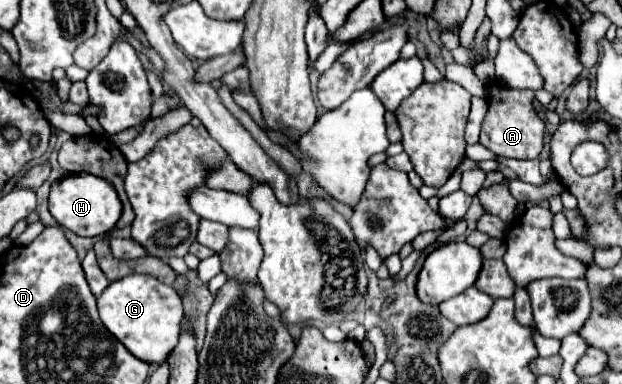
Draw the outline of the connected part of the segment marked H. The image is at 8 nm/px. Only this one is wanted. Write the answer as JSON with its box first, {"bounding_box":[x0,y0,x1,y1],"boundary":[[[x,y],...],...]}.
{"bounding_box":[50,174,122,236],"boundary":[[[72,174],[52,184],[50,212],[58,224],[76,232],[78,236],[100,236],[110,232],[122,214],[122,202],[110,182],[92,174]]]}

